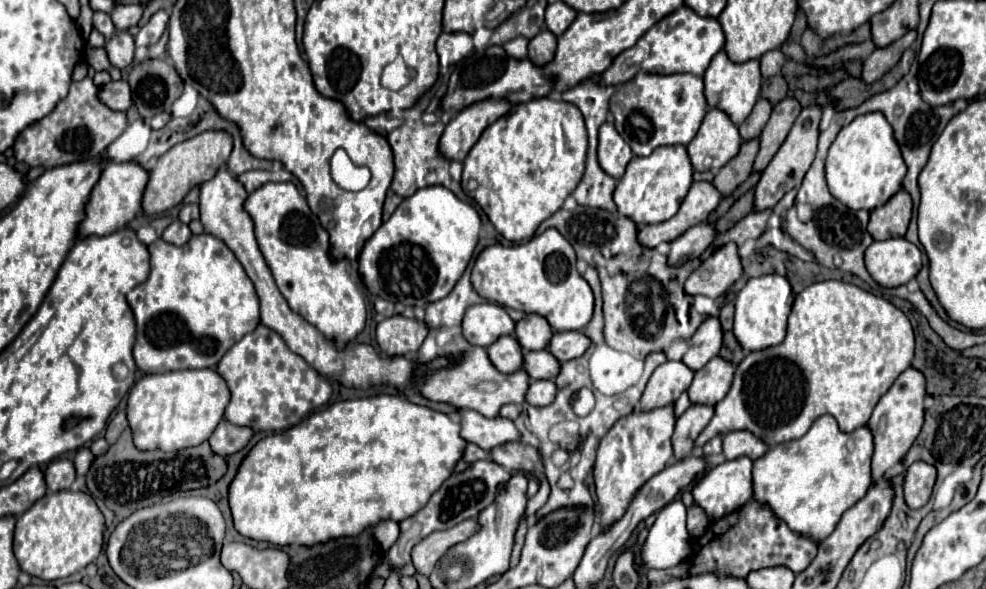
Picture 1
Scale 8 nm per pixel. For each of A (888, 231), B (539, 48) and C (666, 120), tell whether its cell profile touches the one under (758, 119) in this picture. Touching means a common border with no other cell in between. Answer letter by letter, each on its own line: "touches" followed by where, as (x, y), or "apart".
A: apart
B: apart
C: apart

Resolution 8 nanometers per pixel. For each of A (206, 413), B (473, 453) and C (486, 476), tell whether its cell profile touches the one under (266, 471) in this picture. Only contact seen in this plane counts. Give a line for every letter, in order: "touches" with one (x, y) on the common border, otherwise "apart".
A: apart
B: touches (462, 450)
C: touches (427, 501)

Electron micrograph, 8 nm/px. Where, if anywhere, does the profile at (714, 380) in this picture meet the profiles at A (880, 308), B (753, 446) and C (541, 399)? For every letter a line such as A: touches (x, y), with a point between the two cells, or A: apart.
A: touches (728, 388)
B: apart
C: apart

